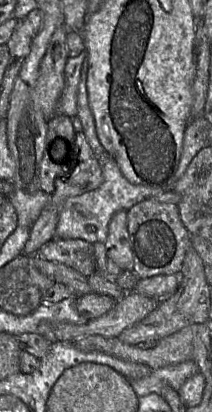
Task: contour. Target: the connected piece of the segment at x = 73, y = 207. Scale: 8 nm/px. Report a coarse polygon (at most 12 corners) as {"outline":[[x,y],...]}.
{"outline":[[85,55],[77,118],[103,183],[65,202],[57,239],[105,243],[117,211],[165,190],[128,181],[100,143]]}

